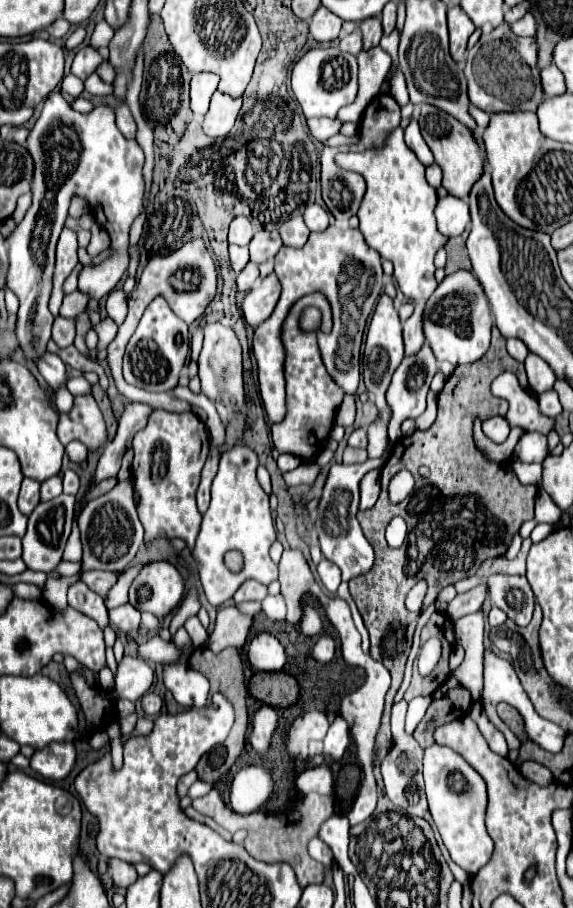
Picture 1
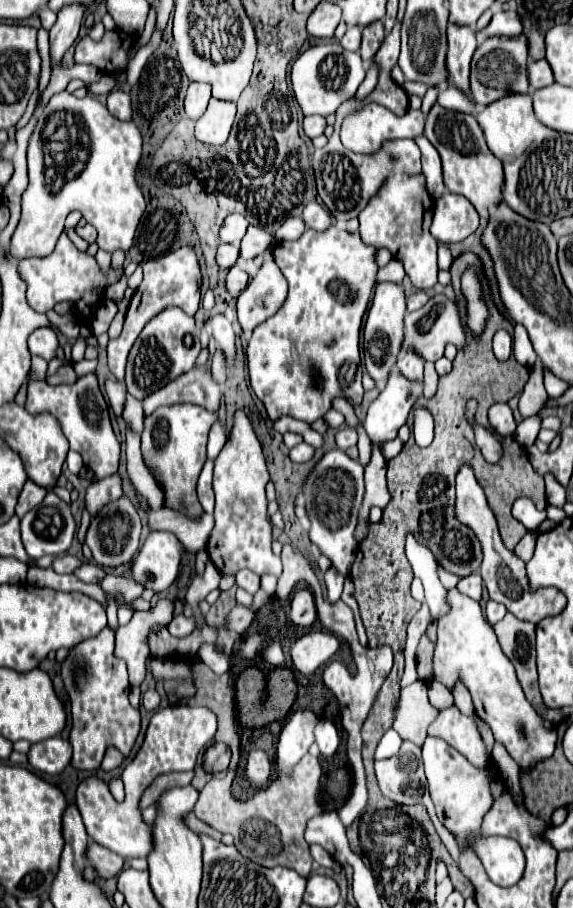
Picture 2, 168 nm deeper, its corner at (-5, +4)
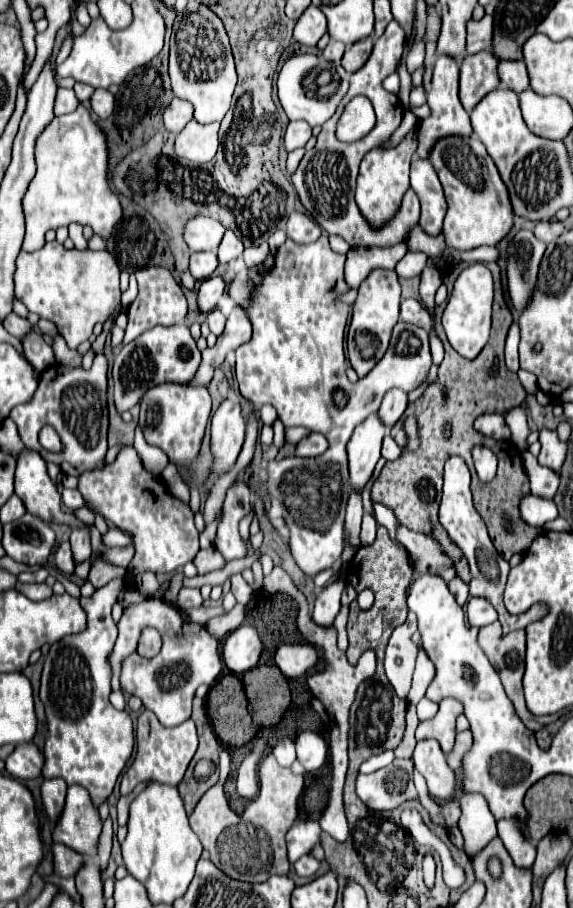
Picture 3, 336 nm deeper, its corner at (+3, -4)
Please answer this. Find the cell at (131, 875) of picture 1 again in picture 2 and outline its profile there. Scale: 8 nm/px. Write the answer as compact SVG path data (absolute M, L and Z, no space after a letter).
M90 841L88 843L88 851L86 851L86 859L88 863L94 867L96 875L102 877L102 879L108 879L108 877L114 877L122 871L124 867L124 859L118 857L116 853L100 847L98 843Z

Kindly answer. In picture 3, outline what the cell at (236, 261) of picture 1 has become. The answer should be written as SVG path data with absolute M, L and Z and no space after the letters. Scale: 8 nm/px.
M206 251L206 253L192 253L192 257L190 257L190 271L200 281L208 279L216 271L216 267L218 267L216 253L210 253L210 251Z

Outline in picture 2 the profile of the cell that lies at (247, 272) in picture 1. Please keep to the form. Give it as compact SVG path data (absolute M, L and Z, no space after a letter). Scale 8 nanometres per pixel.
M232 267L232 269L228 271L228 275L226 275L226 289L228 289L228 291L240 293L240 291L246 287L246 283L248 283L248 275L246 275L242 269Z

